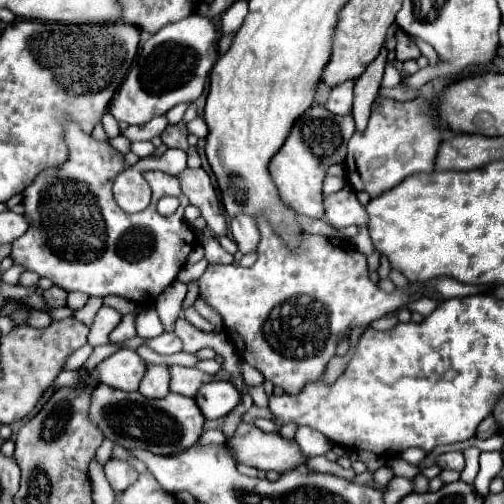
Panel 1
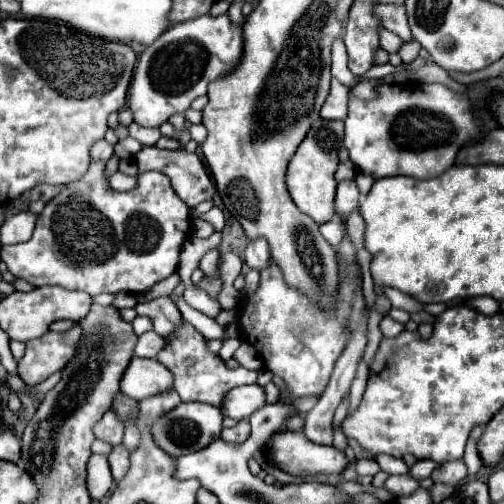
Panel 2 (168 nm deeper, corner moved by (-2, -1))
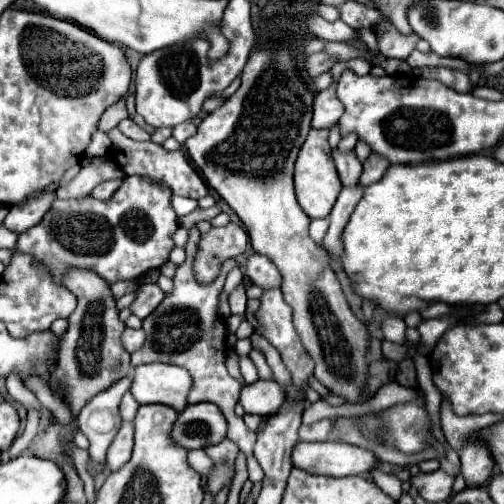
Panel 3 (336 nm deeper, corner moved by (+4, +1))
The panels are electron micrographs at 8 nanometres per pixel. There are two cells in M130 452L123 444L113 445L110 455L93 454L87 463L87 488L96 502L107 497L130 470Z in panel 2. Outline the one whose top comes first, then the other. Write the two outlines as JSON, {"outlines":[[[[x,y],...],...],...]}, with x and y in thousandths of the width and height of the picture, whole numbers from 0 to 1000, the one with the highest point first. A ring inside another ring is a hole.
{"outlines":[[[[228,881],[224,883],[224,895],[212,905],[228,960],[242,954],[242,948],[250,944],[250,937],[258,933],[258,903],[244,881]]],[[[185,901],[173,919],[173,968],[190,996],[212,986],[228,964],[212,903]]]]}

